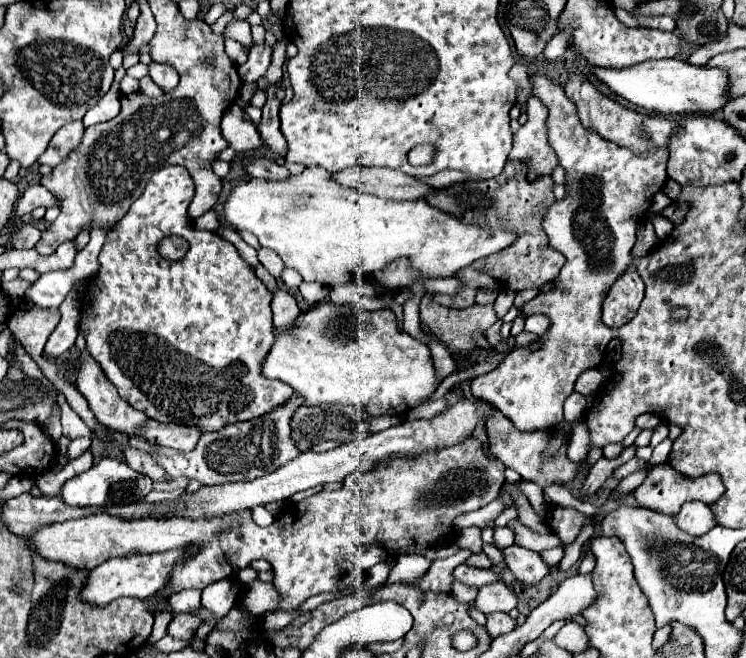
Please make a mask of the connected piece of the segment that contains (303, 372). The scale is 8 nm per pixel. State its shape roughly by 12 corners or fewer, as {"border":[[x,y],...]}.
{"border":[[323,302],[261,376],[305,406],[403,416],[439,386],[393,312]]}

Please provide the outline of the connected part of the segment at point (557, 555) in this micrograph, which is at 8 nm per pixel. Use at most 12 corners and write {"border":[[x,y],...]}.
{"border":[[563,548],[543,550],[541,558],[547,566],[557,566]]}

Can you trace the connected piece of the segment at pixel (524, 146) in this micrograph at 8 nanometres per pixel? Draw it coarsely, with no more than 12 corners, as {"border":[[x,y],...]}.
{"border":[[527,100],[529,120],[515,132],[509,160],[533,180],[559,160],[547,140],[547,108]]}

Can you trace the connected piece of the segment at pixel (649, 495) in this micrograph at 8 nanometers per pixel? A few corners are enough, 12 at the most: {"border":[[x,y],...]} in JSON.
{"border":[[669,464],[633,492],[641,506],[677,514],[685,502],[715,504],[719,474],[689,478]]}

